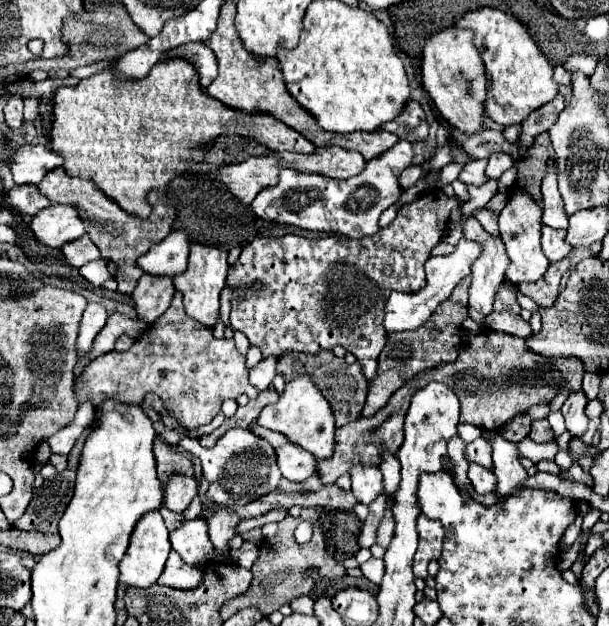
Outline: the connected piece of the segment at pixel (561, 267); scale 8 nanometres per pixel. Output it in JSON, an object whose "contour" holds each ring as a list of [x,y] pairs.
{"contour":[[[563,258],[559,262],[549,264],[549,268],[541,280],[519,284],[519,292],[529,296],[537,306],[543,306],[543,308],[553,306],[557,292],[559,292],[559,280],[569,270],[569,264],[571,264],[569,258]]]}

